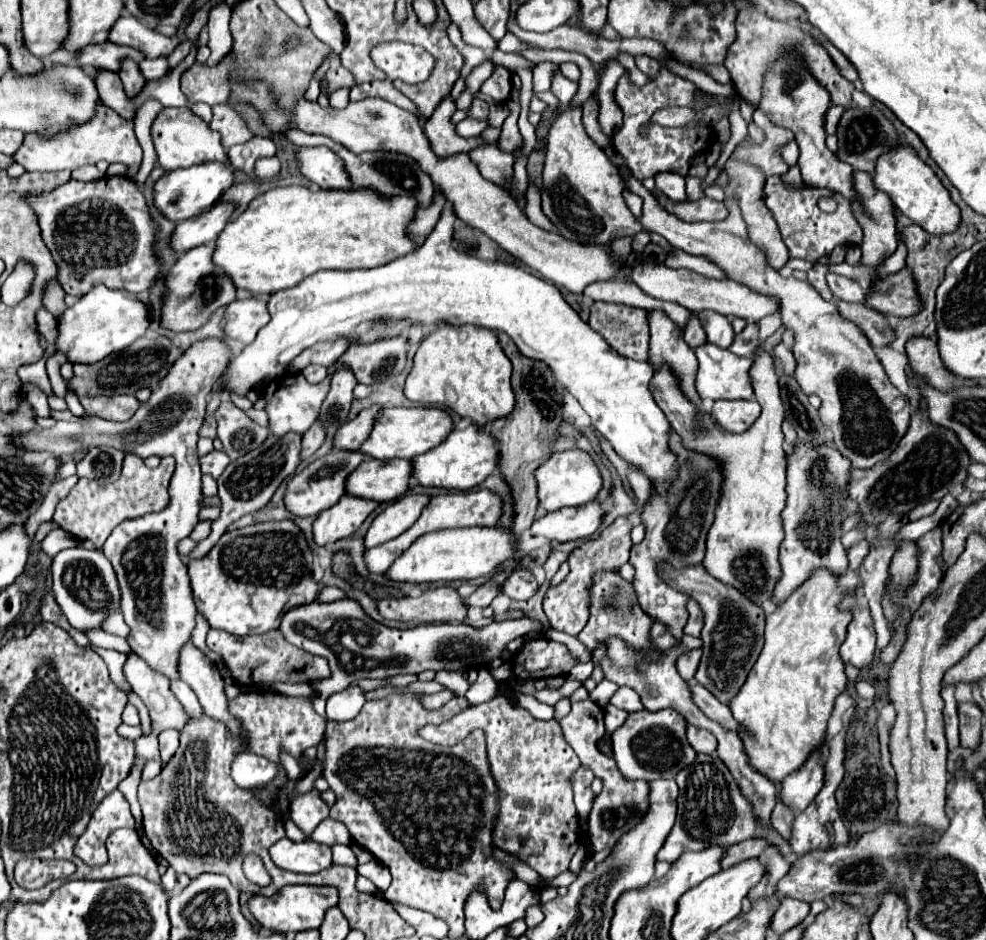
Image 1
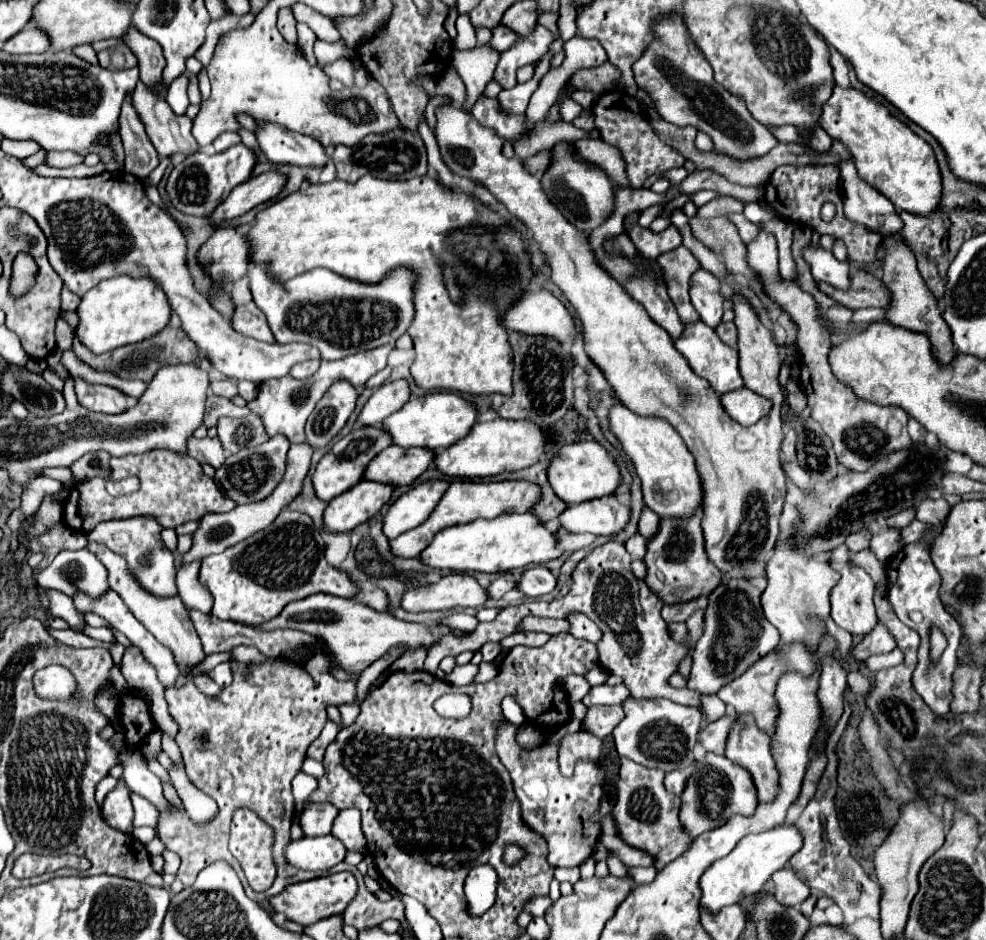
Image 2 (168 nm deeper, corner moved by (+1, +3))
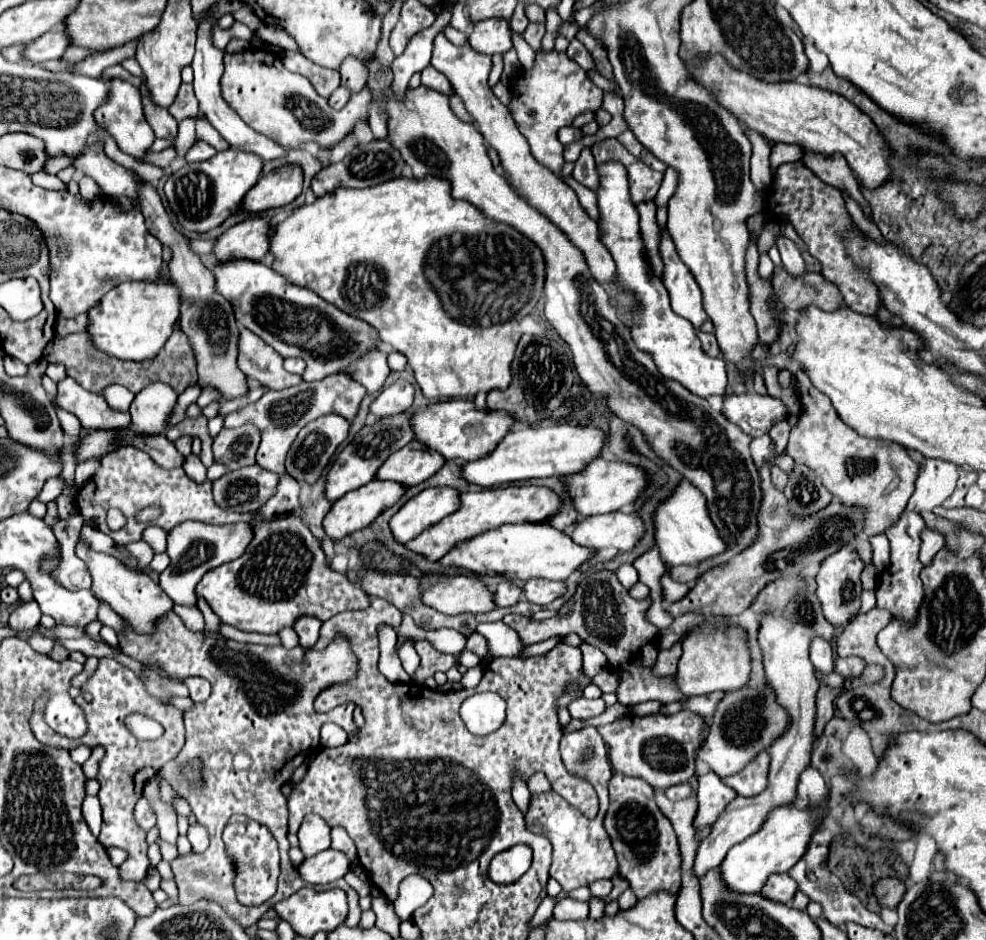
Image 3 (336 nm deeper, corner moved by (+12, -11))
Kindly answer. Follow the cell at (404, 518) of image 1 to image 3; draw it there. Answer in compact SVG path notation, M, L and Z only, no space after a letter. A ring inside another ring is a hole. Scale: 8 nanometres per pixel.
M448 486L426 488L408 500L390 520L390 528L398 542L410 542L426 528L454 514L460 504L460 492Z

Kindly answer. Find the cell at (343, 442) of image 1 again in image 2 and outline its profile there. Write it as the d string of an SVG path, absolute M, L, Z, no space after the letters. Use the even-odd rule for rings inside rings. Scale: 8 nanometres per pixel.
M395 380L389 384L383 384L373 392L373 396L367 400L363 410L357 416L359 426L379 426L385 416L397 412L405 402L409 400L409 386L405 380Z

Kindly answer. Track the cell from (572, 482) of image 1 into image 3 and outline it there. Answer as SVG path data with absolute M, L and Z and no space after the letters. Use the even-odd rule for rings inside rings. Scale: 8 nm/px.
M598 458L594 464L586 466L584 472L578 472L574 476L564 476L562 480L566 482L568 494L572 496L574 506L582 516L616 512L626 504L634 504L636 498L640 498L646 490L644 468L628 464L628 462L608 462L604 458Z

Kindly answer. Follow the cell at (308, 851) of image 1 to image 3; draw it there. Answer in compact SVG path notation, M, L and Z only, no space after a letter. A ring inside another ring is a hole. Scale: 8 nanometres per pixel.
M324 850L312 858L306 858L304 864L298 868L300 876L308 884L330 884L350 870L350 860L338 850Z

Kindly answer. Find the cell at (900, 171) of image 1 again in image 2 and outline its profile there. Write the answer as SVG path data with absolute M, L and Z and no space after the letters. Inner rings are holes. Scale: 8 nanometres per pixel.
M835 86L831 98L823 106L821 128L825 128L831 138L841 138L845 142L849 152L853 152L853 162L861 178L885 194L895 208L915 216L931 216L939 210L941 174L929 144L891 116L885 106L855 88L845 90Z

